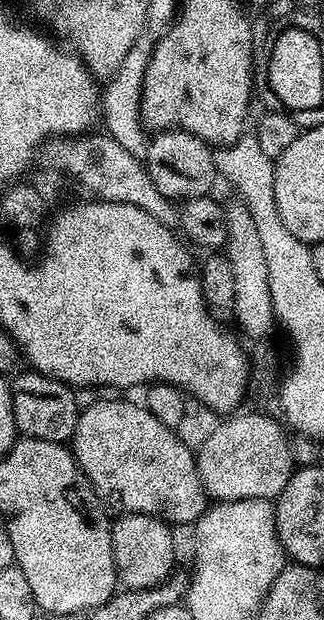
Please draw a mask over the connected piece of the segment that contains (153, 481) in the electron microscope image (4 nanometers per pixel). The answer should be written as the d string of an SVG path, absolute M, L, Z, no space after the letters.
M102 398L79 413L72 439L72 453L78 461L78 467L90 481L90 489L94 491L95 498L103 507L127 514L147 514L153 518L161 518L167 524L197 523L208 509L208 495L198 475L195 451L189 450L174 434L177 433L171 427L160 424L160 420L156 420L156 416L152 416L145 405L138 403L137 406L134 402Z

